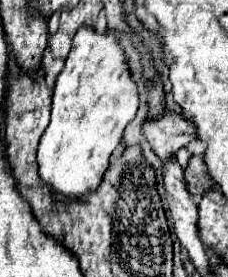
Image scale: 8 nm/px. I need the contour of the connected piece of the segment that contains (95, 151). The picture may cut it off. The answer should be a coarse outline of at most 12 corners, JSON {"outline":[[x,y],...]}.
{"outline":[[81,27],[37,151],[65,197],[101,183],[139,91],[111,31]]}

